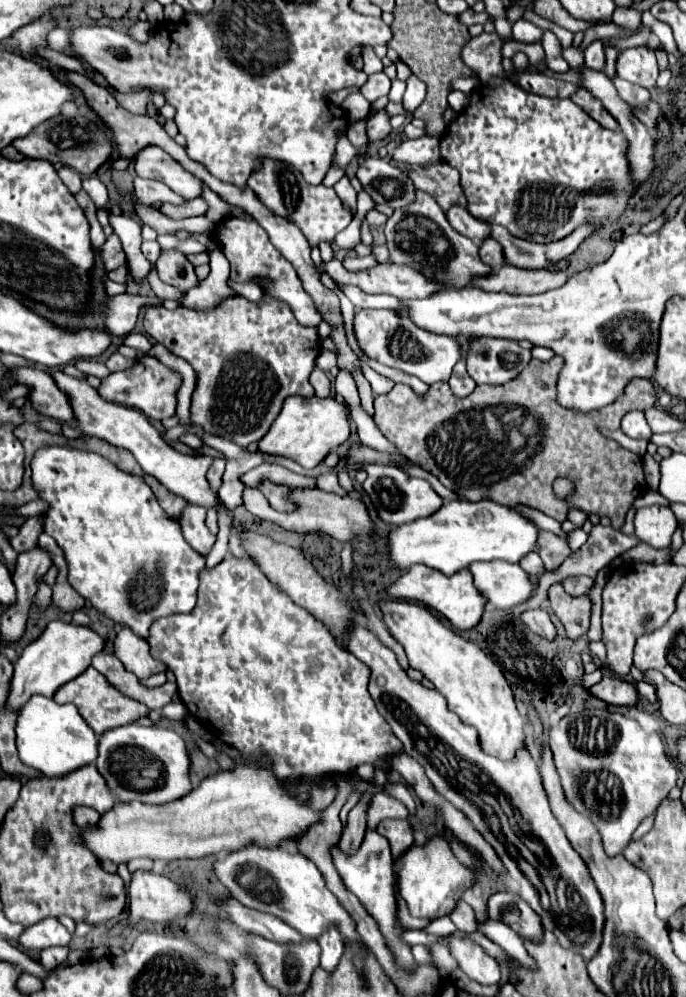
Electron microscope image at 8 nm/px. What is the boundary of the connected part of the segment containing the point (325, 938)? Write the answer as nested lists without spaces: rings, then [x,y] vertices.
[[[332,923],[332,927],[328,927],[330,931],[320,935],[320,939],[316,939],[322,947],[322,955],[320,955],[320,967],[326,971],[334,971],[334,967],[338,965],[342,951],[344,951],[344,943],[340,939],[340,929]]]

